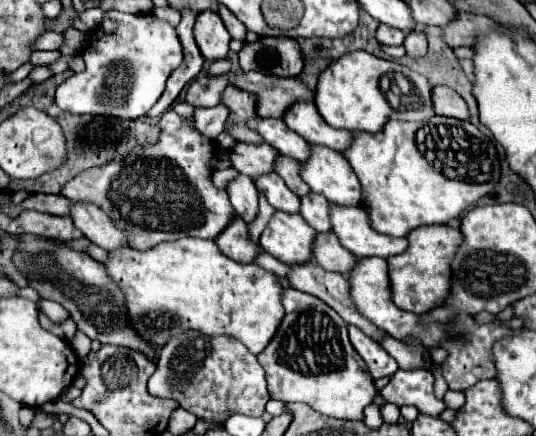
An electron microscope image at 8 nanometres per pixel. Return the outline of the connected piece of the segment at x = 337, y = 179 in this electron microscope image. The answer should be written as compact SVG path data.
M311 144L307 162L301 162L301 178L313 192L341 206L359 206L361 184L341 152Z

